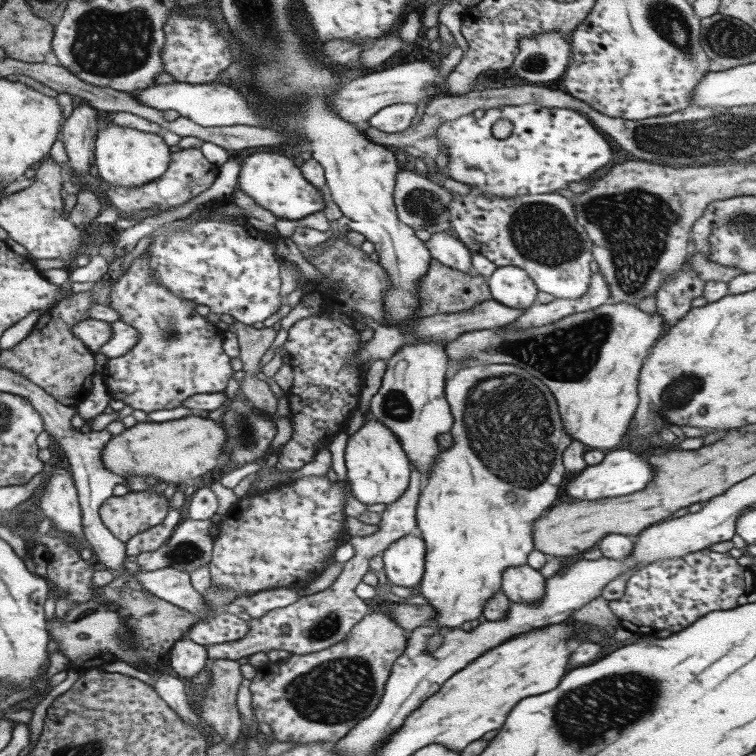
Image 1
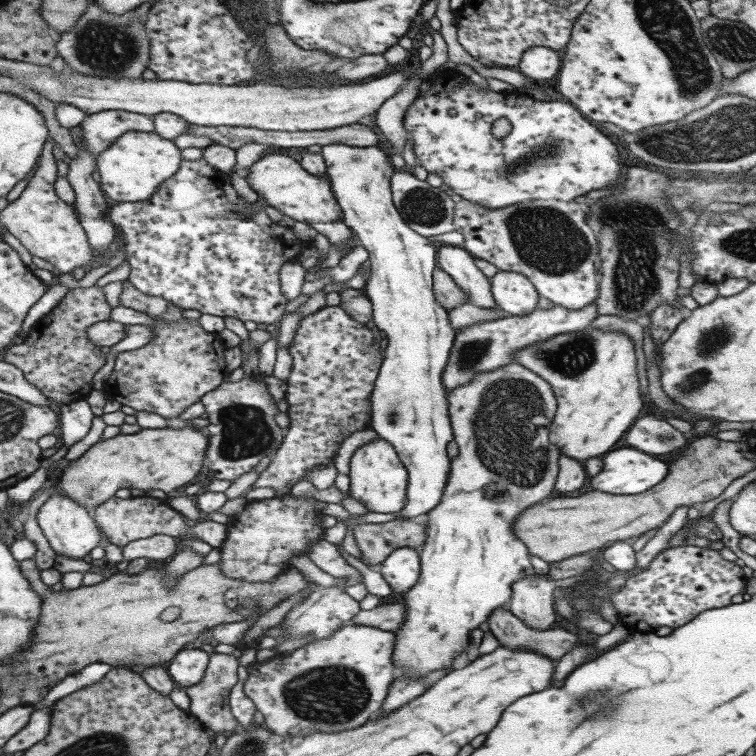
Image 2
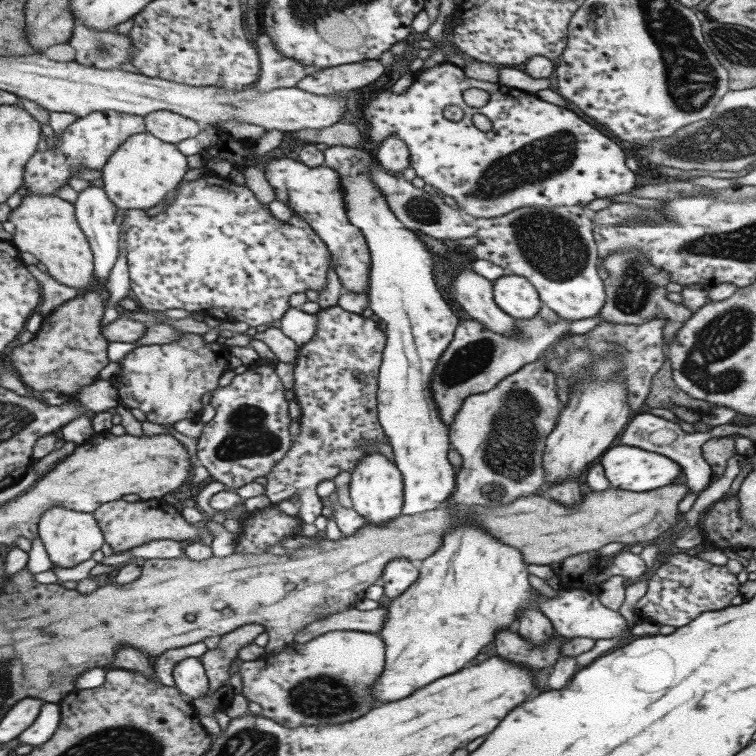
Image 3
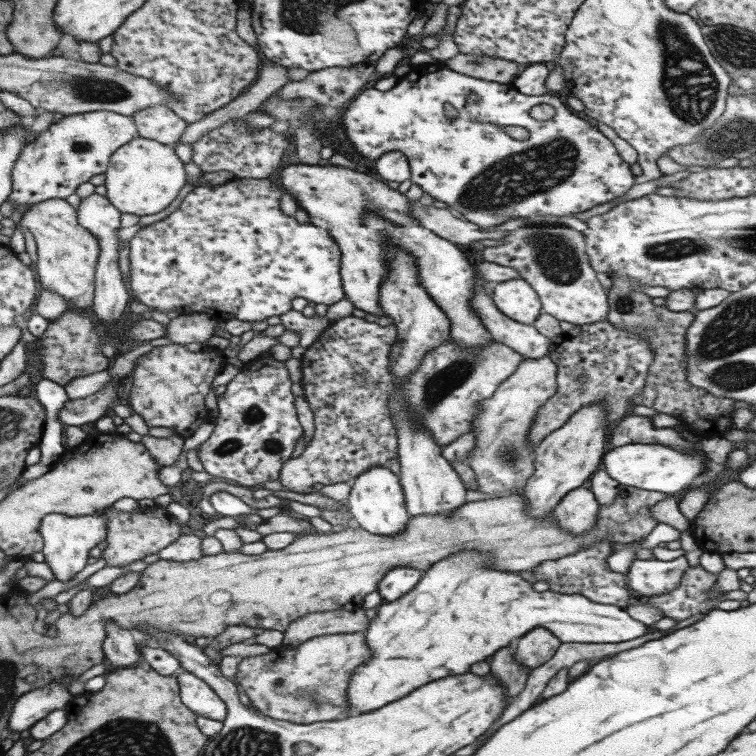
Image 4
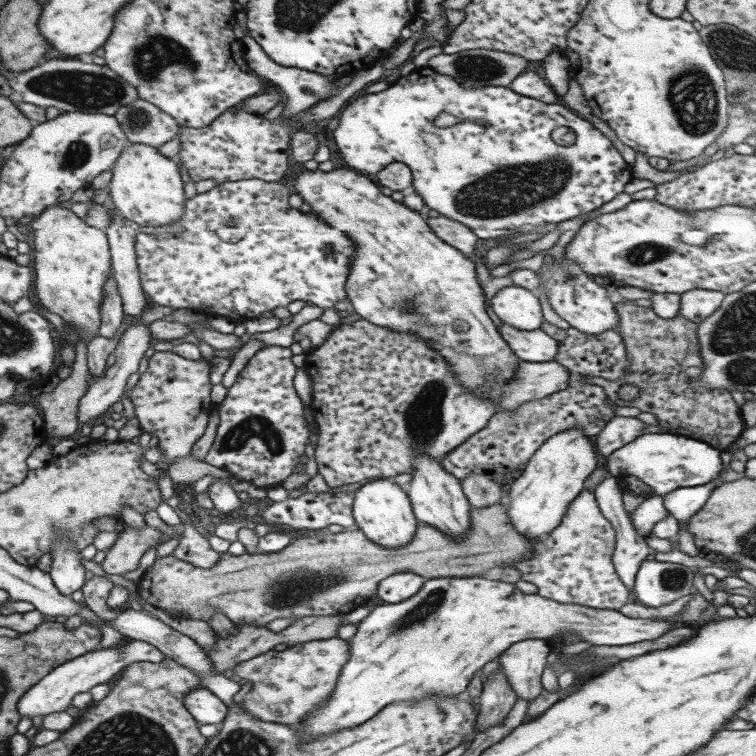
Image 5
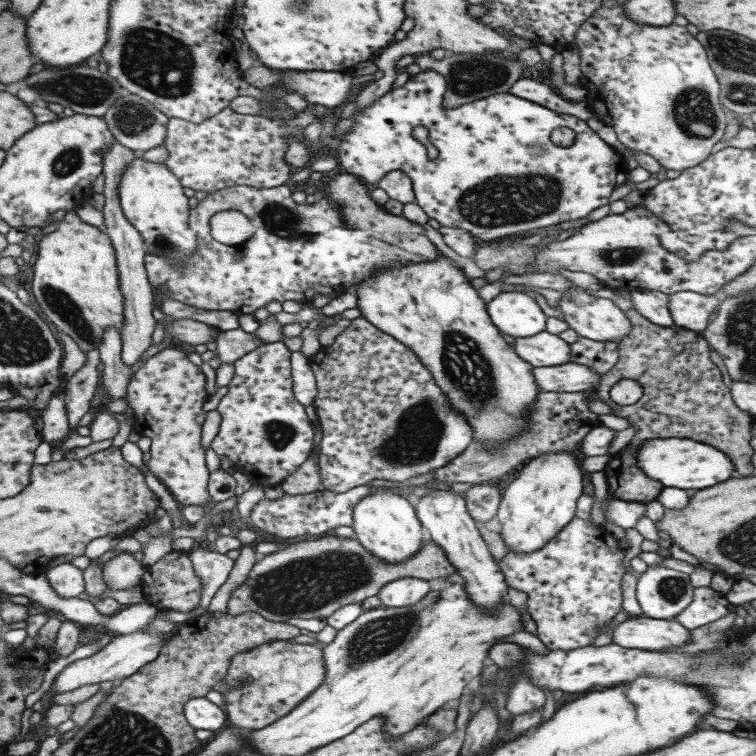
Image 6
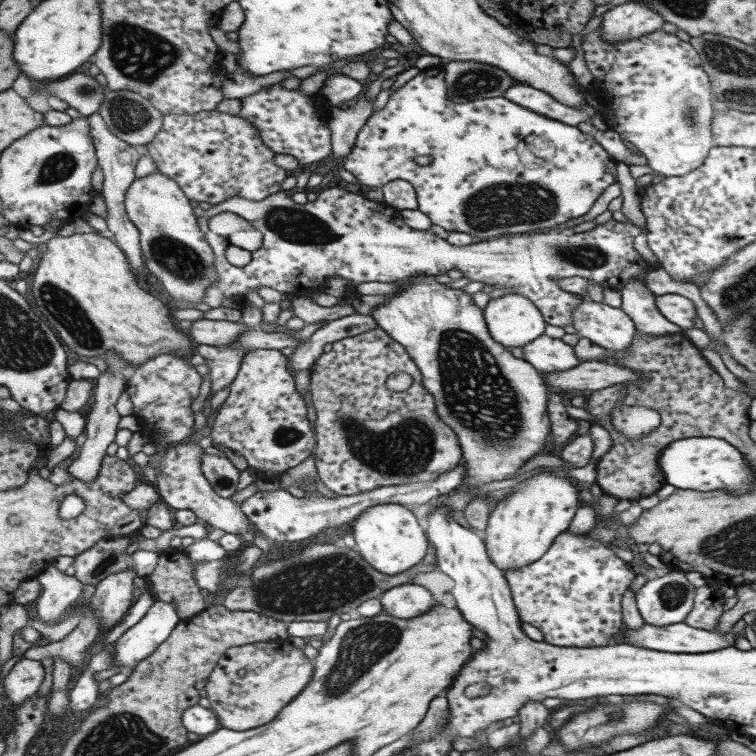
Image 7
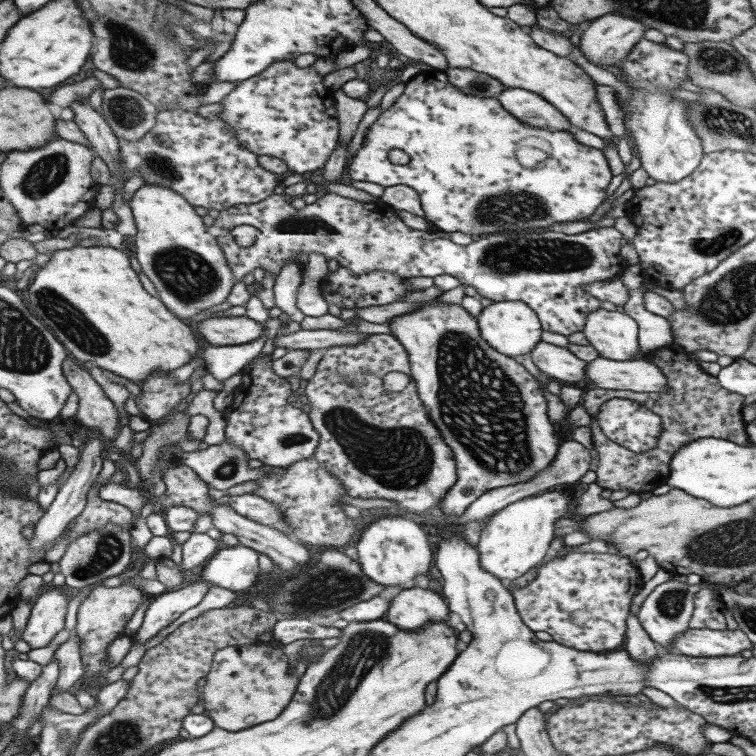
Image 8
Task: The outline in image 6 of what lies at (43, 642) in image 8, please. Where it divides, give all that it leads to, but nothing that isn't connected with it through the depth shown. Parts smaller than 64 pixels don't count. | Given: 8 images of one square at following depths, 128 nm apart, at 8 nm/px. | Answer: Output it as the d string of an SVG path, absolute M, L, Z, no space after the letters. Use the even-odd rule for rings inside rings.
M70 562L60 563L44 571L49 586L61 597L76 597L84 591L82 570Z

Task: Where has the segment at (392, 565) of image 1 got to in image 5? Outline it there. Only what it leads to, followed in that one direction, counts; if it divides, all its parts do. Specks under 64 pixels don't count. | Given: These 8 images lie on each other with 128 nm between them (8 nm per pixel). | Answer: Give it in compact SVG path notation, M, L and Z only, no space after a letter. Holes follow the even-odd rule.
M409 571L391 574L378 582L376 595L384 603L395 604L413 596L424 582L424 578Z

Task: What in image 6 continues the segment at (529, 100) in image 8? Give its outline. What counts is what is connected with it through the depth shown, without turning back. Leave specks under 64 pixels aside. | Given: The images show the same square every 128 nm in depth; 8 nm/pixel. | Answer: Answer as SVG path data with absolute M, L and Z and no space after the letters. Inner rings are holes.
M523 77L518 78L509 87L508 93L525 100L530 100L535 104L543 105L553 112L575 116L579 120L585 121L595 116L585 100L575 104L573 101L568 101L557 93L552 92L548 85L546 81L540 83L531 78Z

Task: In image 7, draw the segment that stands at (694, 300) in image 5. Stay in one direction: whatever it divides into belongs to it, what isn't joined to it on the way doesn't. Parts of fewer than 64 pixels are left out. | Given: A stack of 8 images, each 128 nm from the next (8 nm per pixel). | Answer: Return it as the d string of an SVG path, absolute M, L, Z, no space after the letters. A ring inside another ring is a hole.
M666 293L655 297L657 310L681 330L693 328L693 318L697 317L695 307L689 299L679 294Z

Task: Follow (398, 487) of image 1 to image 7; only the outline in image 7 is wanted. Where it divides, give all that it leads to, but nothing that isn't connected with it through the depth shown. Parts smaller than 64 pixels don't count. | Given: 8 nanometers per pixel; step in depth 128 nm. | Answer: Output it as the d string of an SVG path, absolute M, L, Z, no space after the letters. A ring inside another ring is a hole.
M376 504L362 510L352 522L351 533L355 549L370 564L375 571L387 576L398 575L425 556L427 537L415 517L408 509L400 504Z

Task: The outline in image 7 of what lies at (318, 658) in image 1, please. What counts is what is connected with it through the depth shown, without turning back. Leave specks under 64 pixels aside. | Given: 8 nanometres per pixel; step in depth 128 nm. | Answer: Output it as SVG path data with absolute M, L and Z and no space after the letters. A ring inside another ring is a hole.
M288 638L273 639L228 648L202 685L218 727L249 730L273 720L303 691L312 672L312 661L305 657L303 649L293 647Z

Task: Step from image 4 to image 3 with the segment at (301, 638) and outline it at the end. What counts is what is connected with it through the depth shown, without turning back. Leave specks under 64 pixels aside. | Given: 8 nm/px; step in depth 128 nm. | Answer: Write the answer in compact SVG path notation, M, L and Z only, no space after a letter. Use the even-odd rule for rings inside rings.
M354 606L343 611L329 614L305 625L295 633L293 642L303 644L312 638L329 631L354 630L377 634L383 626L386 608L376 607L371 610L358 610Z

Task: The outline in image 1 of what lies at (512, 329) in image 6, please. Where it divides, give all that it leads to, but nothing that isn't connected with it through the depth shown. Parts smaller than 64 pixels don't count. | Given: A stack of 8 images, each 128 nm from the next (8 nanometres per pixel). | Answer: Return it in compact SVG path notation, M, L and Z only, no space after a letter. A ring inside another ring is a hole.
M513 266L497 267L485 278L493 300L509 308L525 310L536 302L536 286L523 270Z

